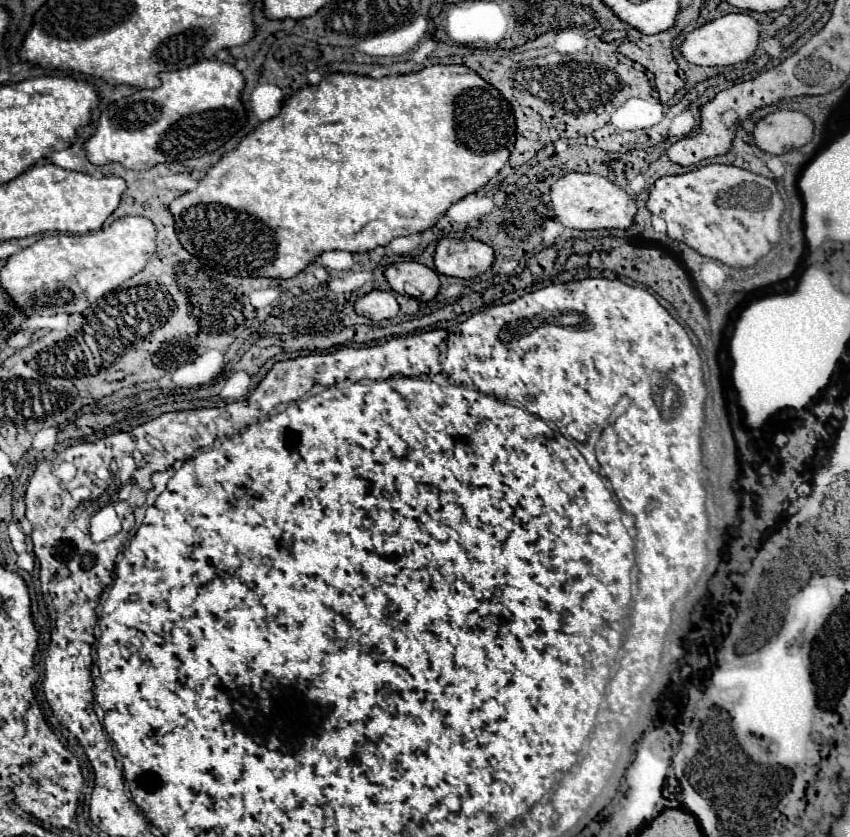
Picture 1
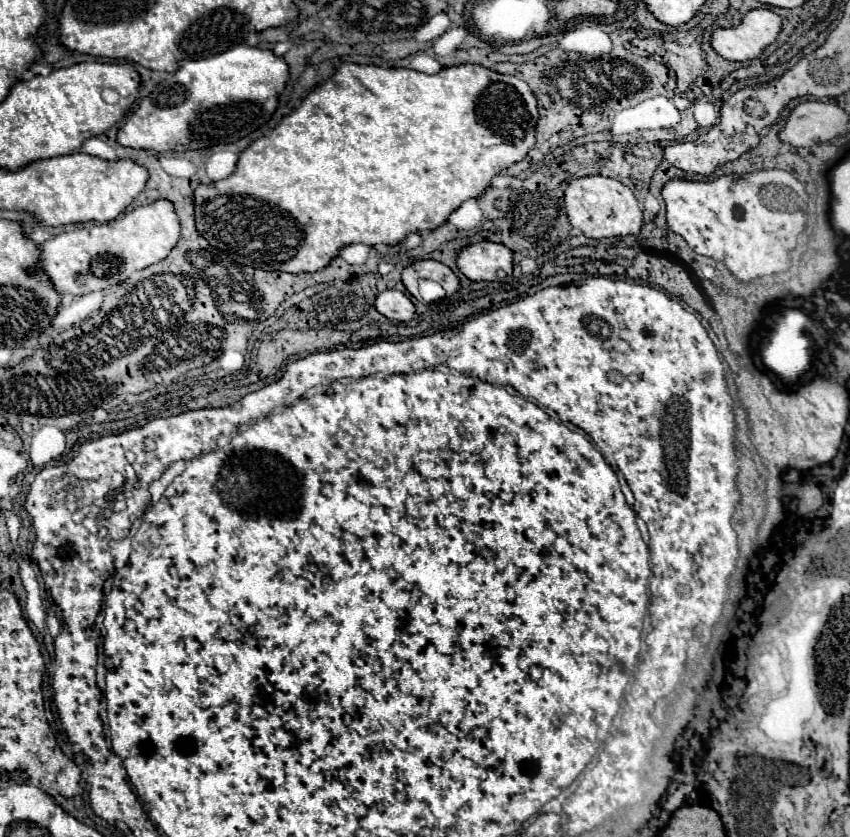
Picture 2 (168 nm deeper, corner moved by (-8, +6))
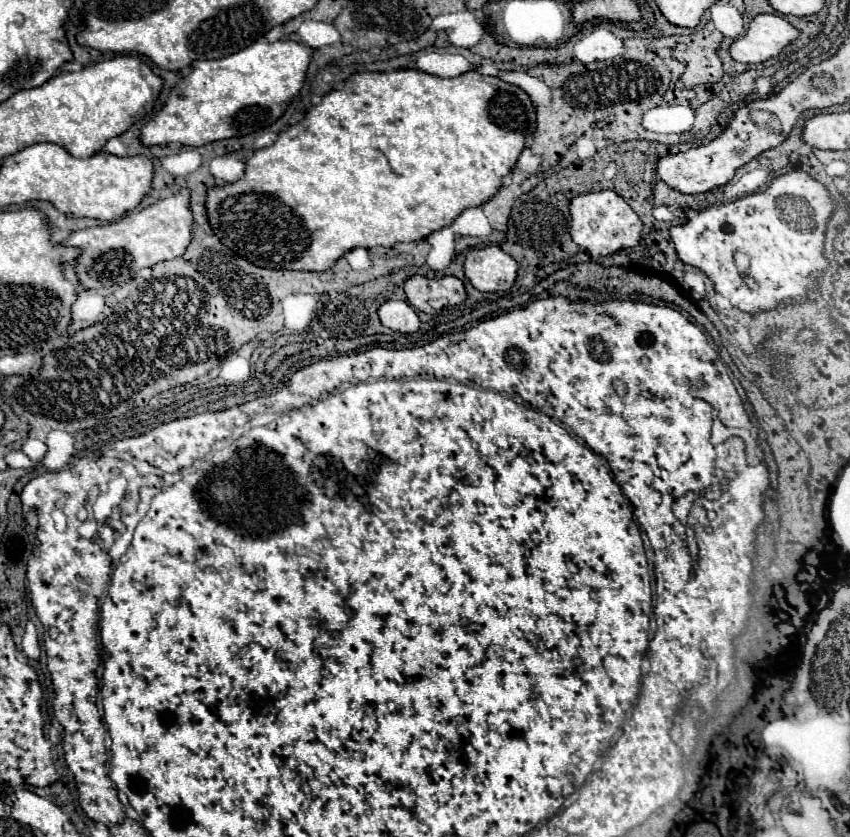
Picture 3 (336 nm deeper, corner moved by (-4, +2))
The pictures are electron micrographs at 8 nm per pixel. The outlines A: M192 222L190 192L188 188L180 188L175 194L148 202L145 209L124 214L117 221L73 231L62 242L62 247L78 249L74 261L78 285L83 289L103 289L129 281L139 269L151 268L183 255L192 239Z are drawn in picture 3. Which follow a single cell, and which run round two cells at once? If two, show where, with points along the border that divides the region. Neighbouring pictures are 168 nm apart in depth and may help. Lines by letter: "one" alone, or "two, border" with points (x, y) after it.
A: one

